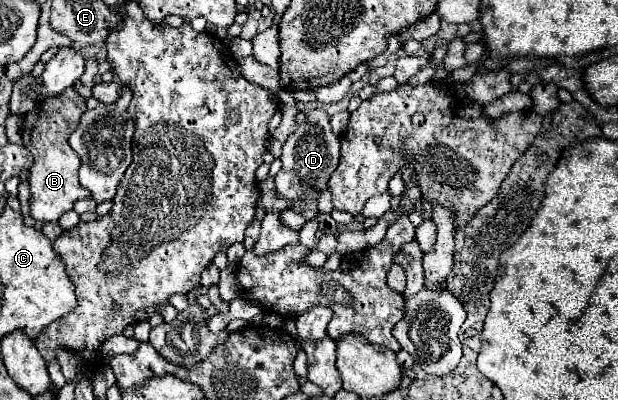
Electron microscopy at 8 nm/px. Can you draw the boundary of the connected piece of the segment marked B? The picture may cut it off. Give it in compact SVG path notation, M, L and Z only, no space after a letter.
M67 88L61 96L47 98L45 102L39 104L39 110L33 110L23 118L23 144L33 154L35 160L29 172L29 184L31 184L29 210L31 216L39 222L57 222L59 216L71 210L77 200L91 196L79 184L77 178L81 160L67 144L67 138L77 128L79 116L83 112L85 112L85 98L79 96L73 88Z

